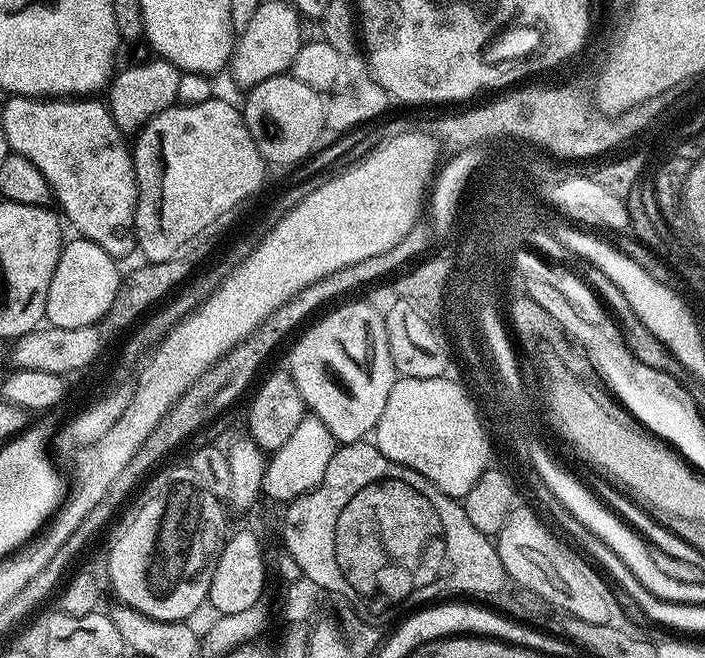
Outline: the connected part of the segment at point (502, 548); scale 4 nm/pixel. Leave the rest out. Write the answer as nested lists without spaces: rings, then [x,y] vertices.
[[[513,507],[506,526],[502,526],[494,540],[507,579],[521,584],[525,593],[540,597],[545,605],[552,607],[553,604],[569,612],[569,617],[591,624],[613,623],[616,600],[609,581],[567,539],[557,535],[547,523],[544,525],[534,509],[520,507]]]

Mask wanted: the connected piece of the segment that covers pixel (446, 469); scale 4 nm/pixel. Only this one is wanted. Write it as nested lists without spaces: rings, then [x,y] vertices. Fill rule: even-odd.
[[[409,376],[397,379],[390,390],[390,398],[386,398],[386,410],[382,410],[382,418],[374,429],[376,449],[386,458],[422,474],[447,496],[464,497],[470,486],[474,486],[474,482],[478,482],[480,475],[490,467],[490,464],[484,461],[484,435],[480,428],[476,428],[472,408],[468,408],[464,398],[465,389],[454,381]]]

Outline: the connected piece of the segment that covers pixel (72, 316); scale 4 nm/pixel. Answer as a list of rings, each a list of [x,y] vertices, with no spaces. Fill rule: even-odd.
[[[83,238],[69,239],[58,258],[58,266],[54,266],[54,278],[50,278],[50,290],[46,294],[47,323],[53,328],[77,328],[78,326],[96,326],[105,319],[114,302],[115,295],[122,279],[122,272],[116,269],[117,261],[102,246],[94,246],[94,242]]]

